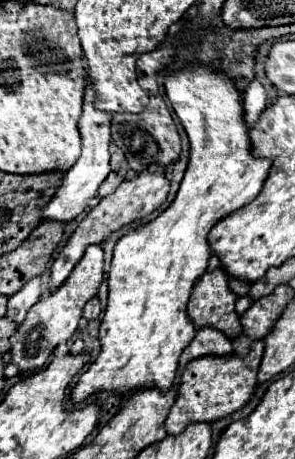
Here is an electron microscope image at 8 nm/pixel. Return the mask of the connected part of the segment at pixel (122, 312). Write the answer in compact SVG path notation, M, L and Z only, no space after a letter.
M191 61L187 63L187 67L167 73L165 93L189 135L189 165L173 203L153 221L125 233L113 249L113 261L107 277L109 301L99 329L101 353L73 387L73 403L83 401L87 395L105 389L129 393L133 389L153 385L161 391L167 391L175 383L179 355L195 335L195 325L187 317L187 301L191 295L191 287L207 269L211 257L207 235L219 219L223 219L225 215L233 213L235 209L259 195L263 181L267 179L267 173L271 169L271 159L253 155L241 91L227 73L219 73L207 63Z

